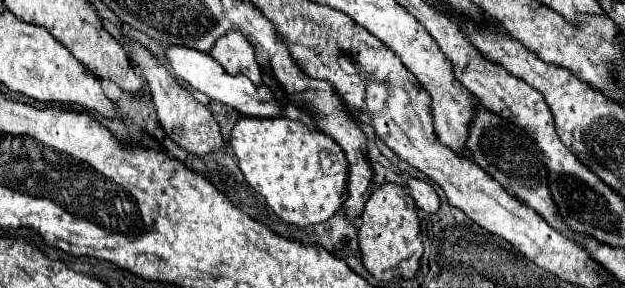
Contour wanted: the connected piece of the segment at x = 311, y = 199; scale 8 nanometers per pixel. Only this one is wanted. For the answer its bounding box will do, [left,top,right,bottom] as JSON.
[231,116,347,226]

